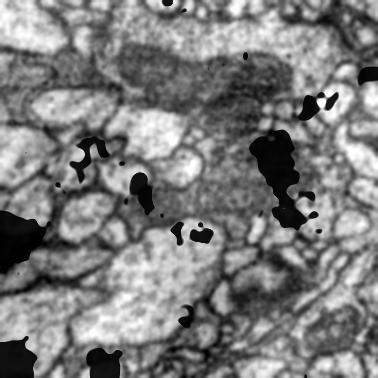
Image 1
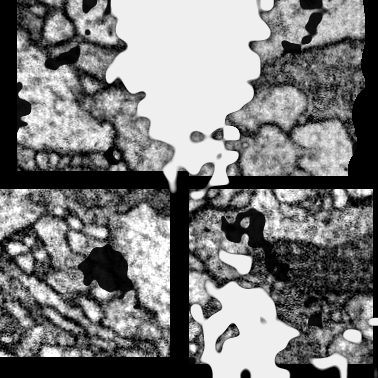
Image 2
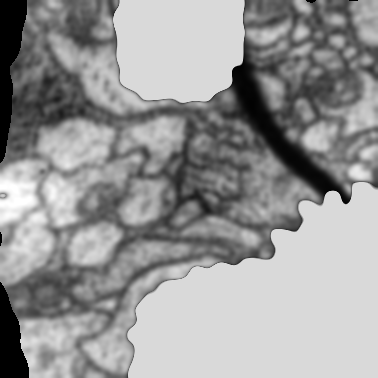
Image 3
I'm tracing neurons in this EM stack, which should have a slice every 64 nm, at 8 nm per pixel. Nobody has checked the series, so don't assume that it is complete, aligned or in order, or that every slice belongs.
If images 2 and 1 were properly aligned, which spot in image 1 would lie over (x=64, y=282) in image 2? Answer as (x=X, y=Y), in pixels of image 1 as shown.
(x=263, y=292)

